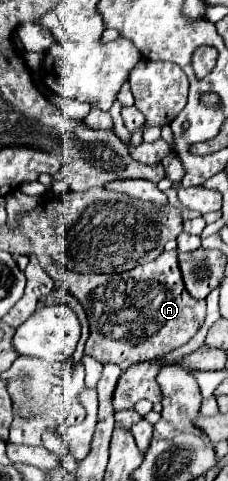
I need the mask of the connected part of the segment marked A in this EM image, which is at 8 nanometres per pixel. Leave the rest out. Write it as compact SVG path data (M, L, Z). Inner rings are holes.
M164 251L154 261L126 273L82 275L58 265L44 265L58 287L68 289L86 309L90 337L86 353L100 363L112 361L122 371L138 361L150 361L188 343L206 315L206 301L190 297L178 269L178 253Z

